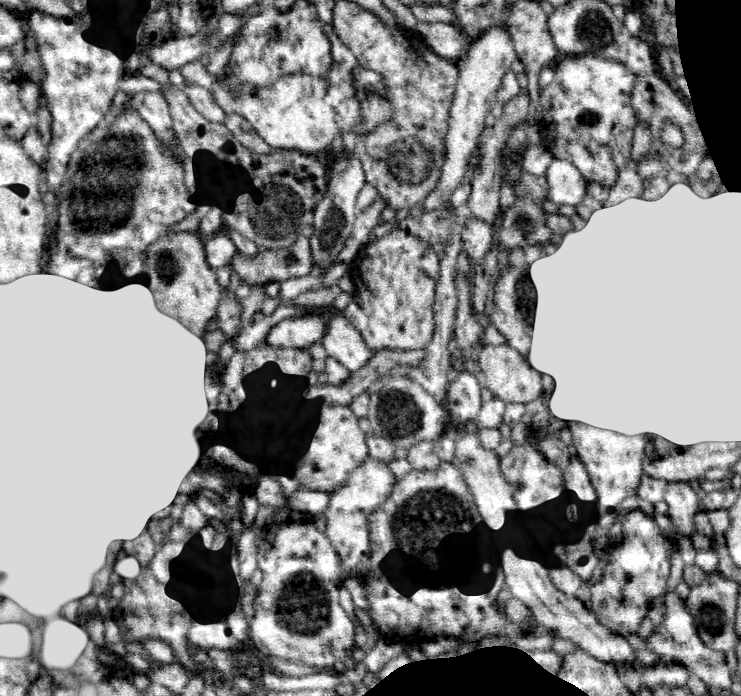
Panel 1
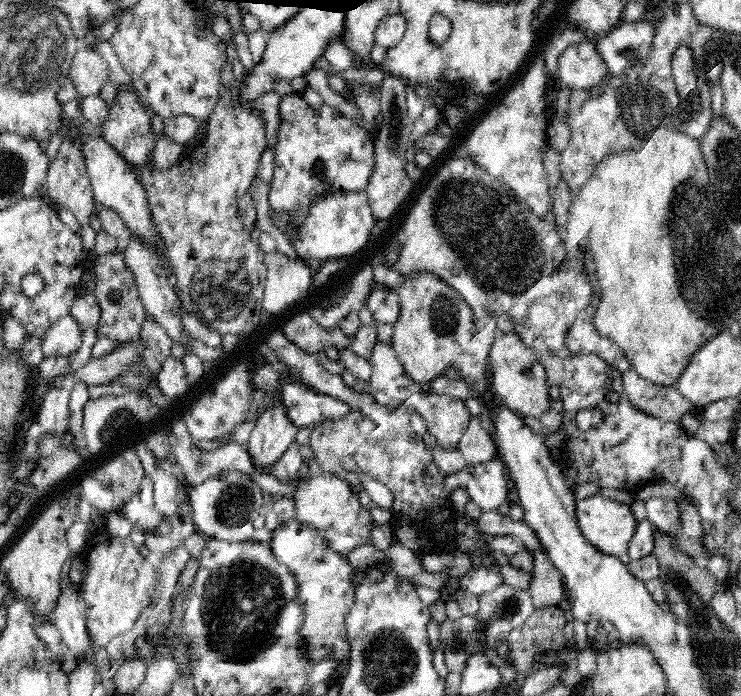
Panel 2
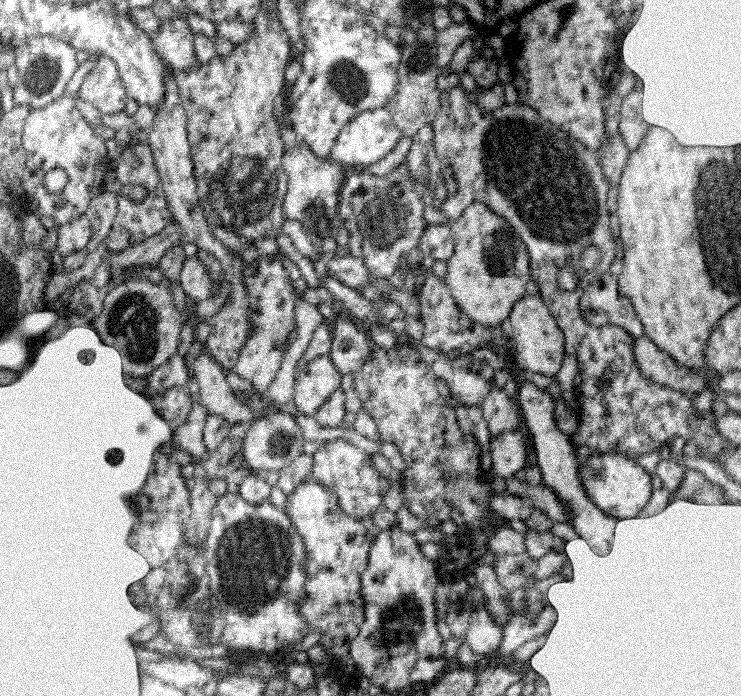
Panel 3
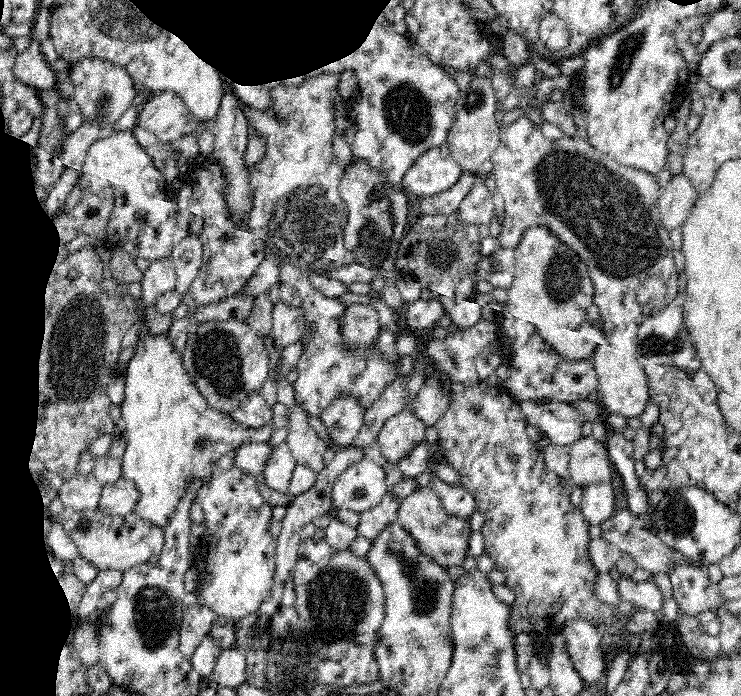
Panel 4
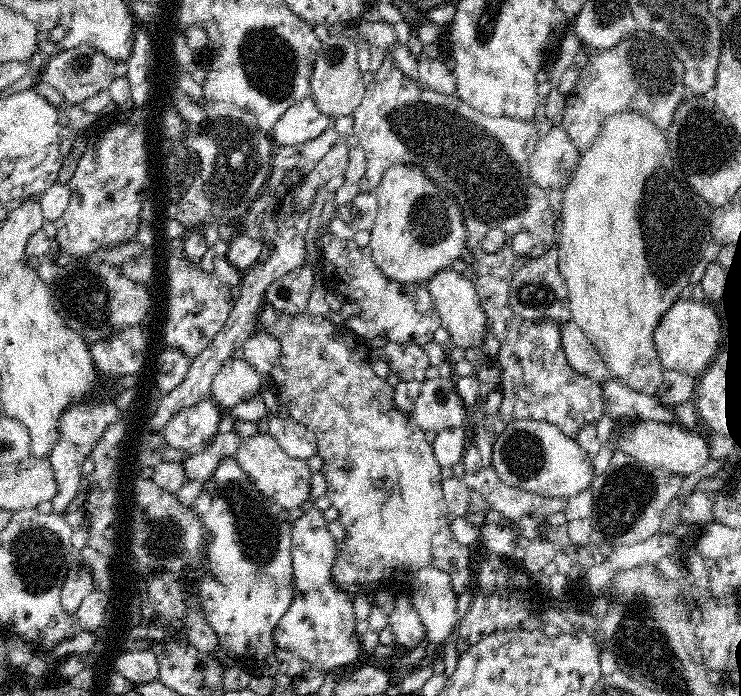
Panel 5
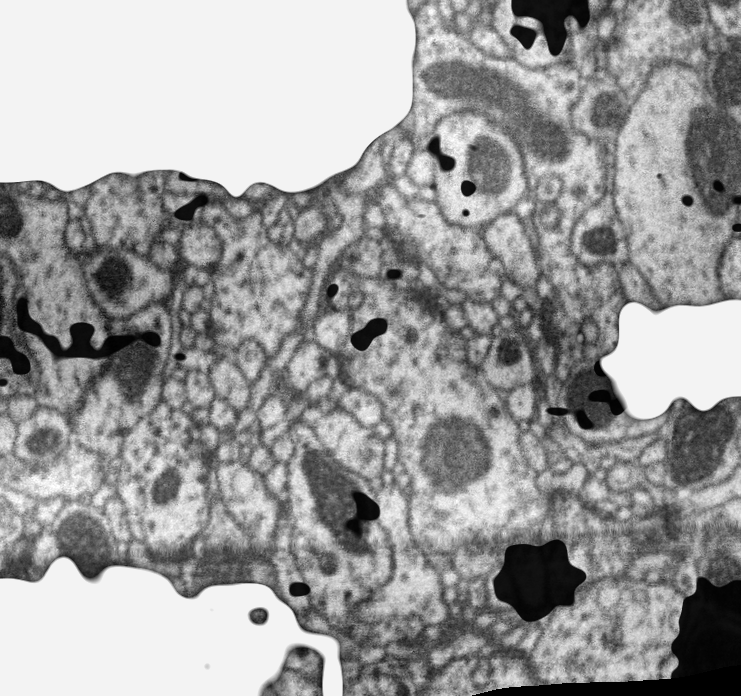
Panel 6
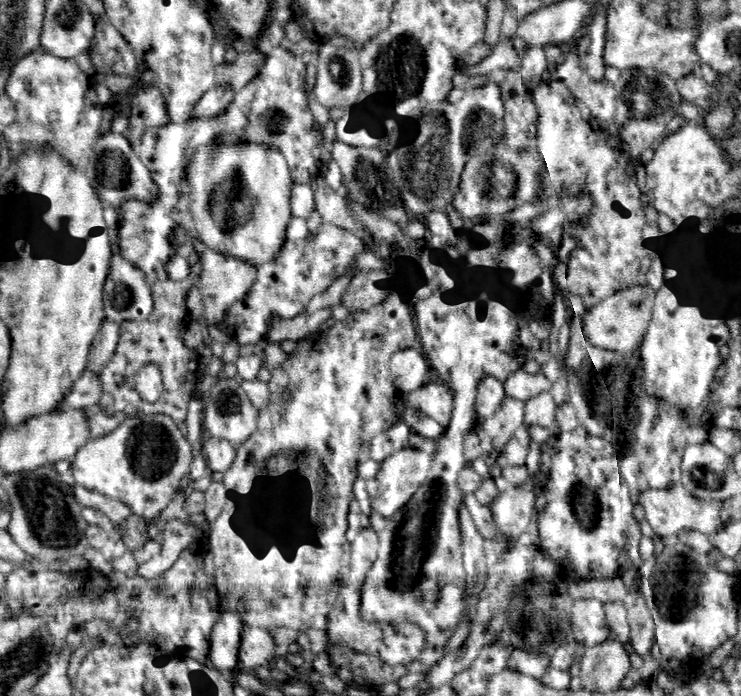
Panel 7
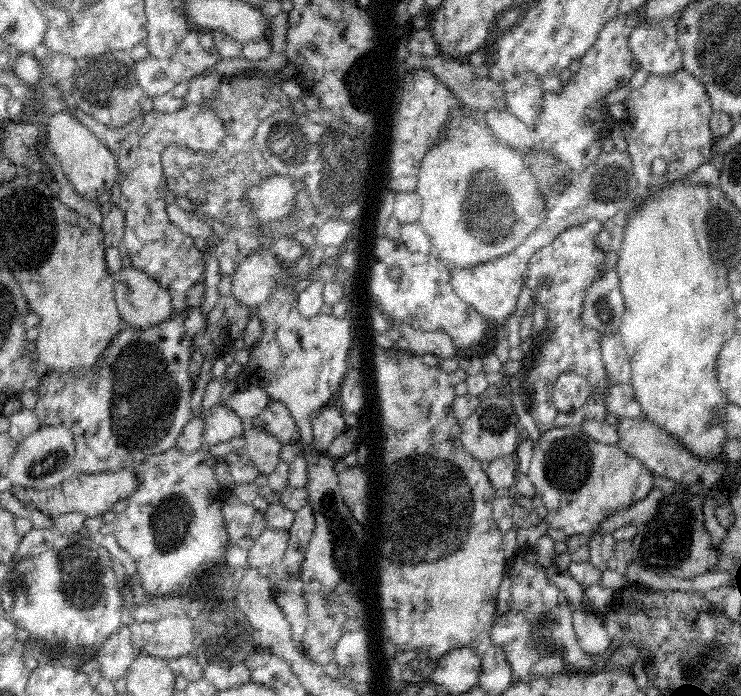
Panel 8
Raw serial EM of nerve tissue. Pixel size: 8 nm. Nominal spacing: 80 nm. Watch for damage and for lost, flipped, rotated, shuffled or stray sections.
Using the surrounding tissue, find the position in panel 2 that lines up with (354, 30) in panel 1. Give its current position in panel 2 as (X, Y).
(251, 144)

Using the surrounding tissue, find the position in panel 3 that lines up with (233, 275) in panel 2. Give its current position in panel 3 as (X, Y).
(257, 177)

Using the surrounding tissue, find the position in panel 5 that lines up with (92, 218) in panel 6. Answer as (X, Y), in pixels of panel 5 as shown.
(61, 228)

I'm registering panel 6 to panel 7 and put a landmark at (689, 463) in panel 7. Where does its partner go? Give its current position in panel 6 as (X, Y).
(60, 425)

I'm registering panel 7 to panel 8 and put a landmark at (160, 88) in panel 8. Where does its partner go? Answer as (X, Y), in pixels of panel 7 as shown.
(597, 102)

